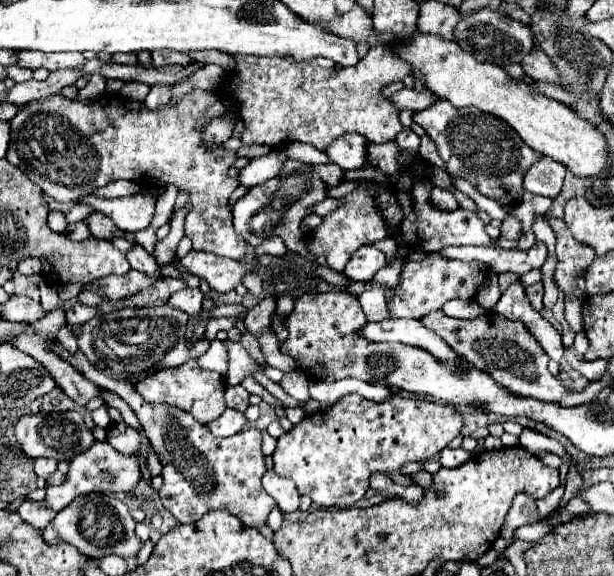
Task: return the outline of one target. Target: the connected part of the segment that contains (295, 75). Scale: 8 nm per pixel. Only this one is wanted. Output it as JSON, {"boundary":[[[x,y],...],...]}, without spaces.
{"boundary":[[[374,46],[354,68],[336,68],[330,58],[316,58],[312,62],[296,62],[288,56],[236,56],[234,70],[226,72],[224,88],[234,86],[236,92],[230,94],[230,102],[236,110],[236,116],[244,122],[242,144],[268,144],[272,148],[288,146],[290,142],[312,144],[318,150],[326,150],[336,138],[356,132],[366,136],[374,144],[392,142],[402,130],[398,108],[382,94],[382,88],[402,80],[412,74],[410,64],[402,60],[390,46]]]}

